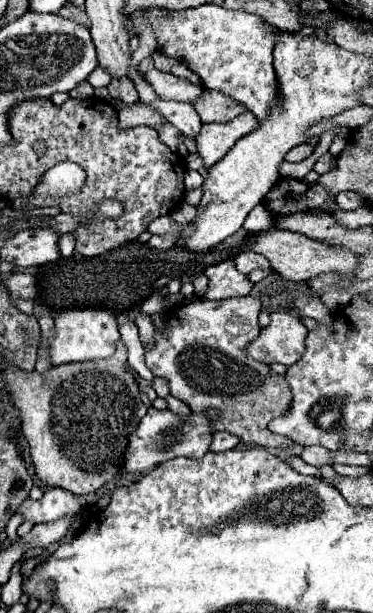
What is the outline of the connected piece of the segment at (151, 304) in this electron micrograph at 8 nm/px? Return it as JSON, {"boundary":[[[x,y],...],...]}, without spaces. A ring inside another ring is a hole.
{"boundary":[[[154,294],[154,296],[150,296],[144,304],[142,304],[142,308],[140,308],[140,314],[154,314],[154,312],[160,312],[160,310],[164,310],[166,306],[164,306],[164,300],[162,300],[162,294]]]}

